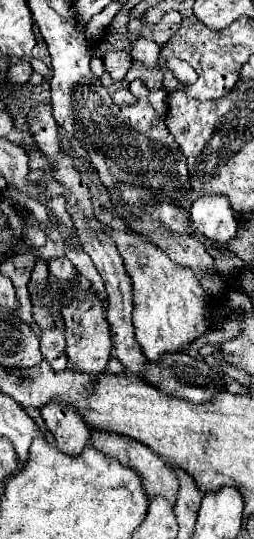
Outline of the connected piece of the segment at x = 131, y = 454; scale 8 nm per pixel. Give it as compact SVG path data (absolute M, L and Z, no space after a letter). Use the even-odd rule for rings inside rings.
M91 429L91 445L95 449L101 449L103 453L109 453L111 457L117 457L123 465L129 465L129 467L137 469L137 473L141 473L141 481L145 485L145 491L149 493L149 499L155 497L155 495L163 495L163 497L169 497L171 505L175 503L177 489L179 489L177 477L167 467L167 463L155 451L151 451L147 445L143 445L143 443L131 439L131 437L117 435L117 433L111 433L111 431L101 431L101 429Z

